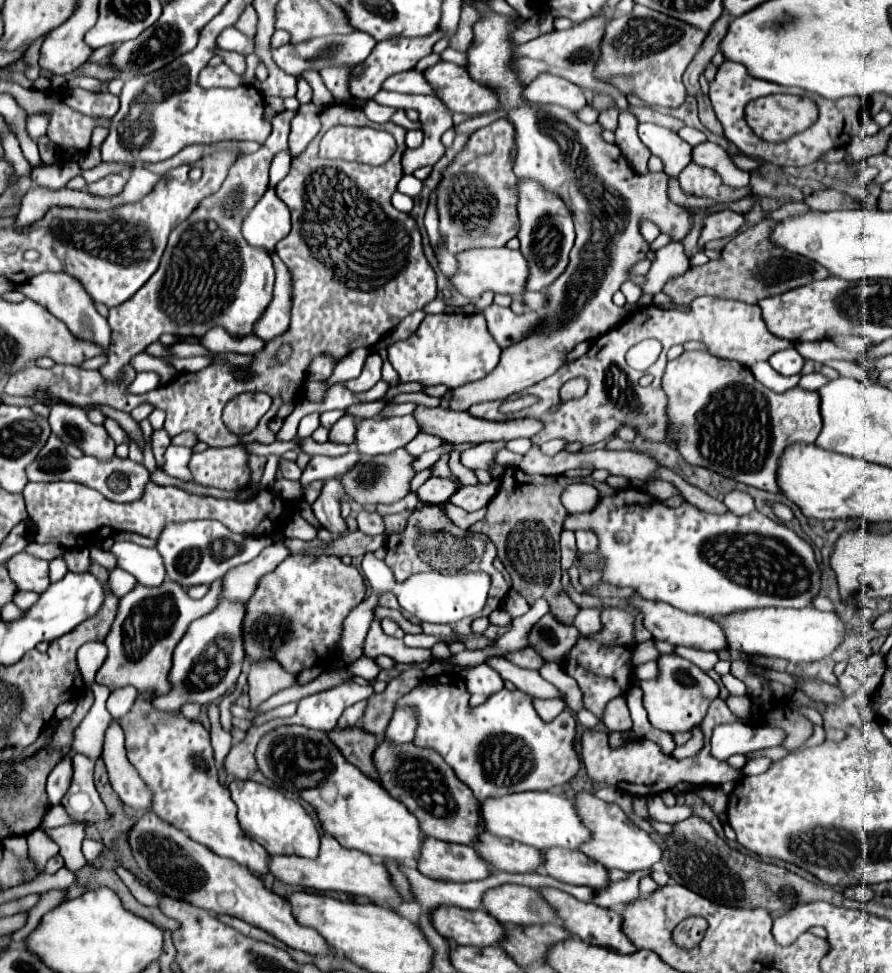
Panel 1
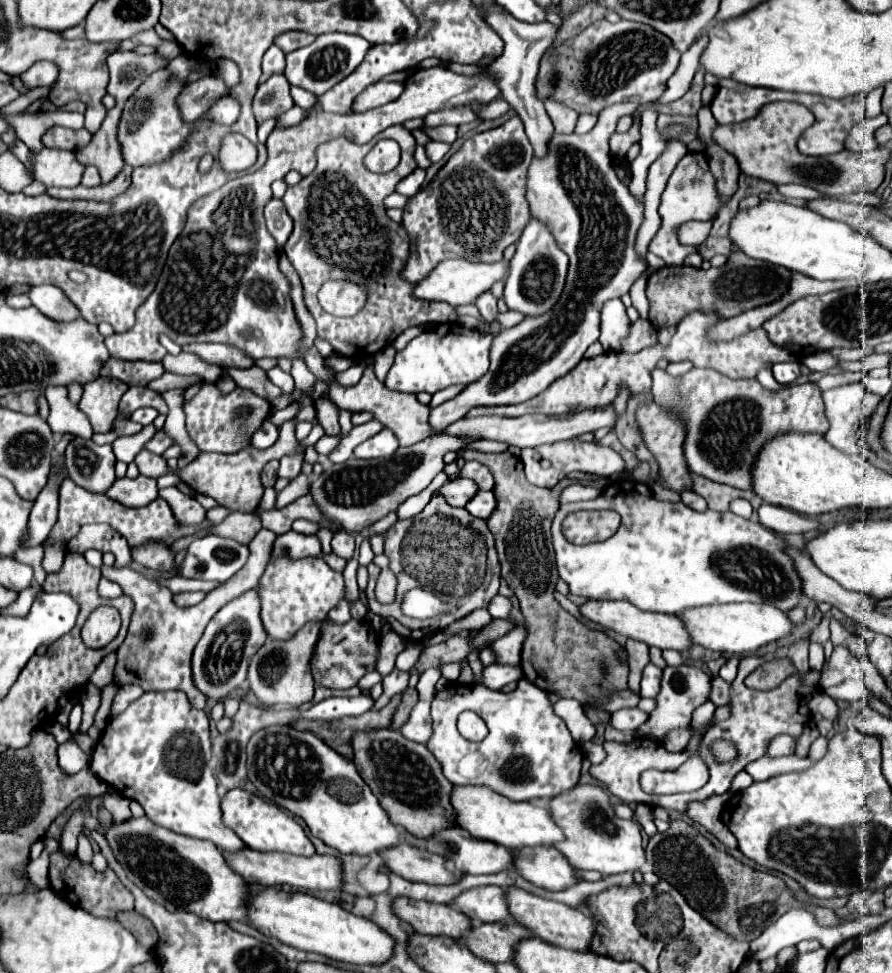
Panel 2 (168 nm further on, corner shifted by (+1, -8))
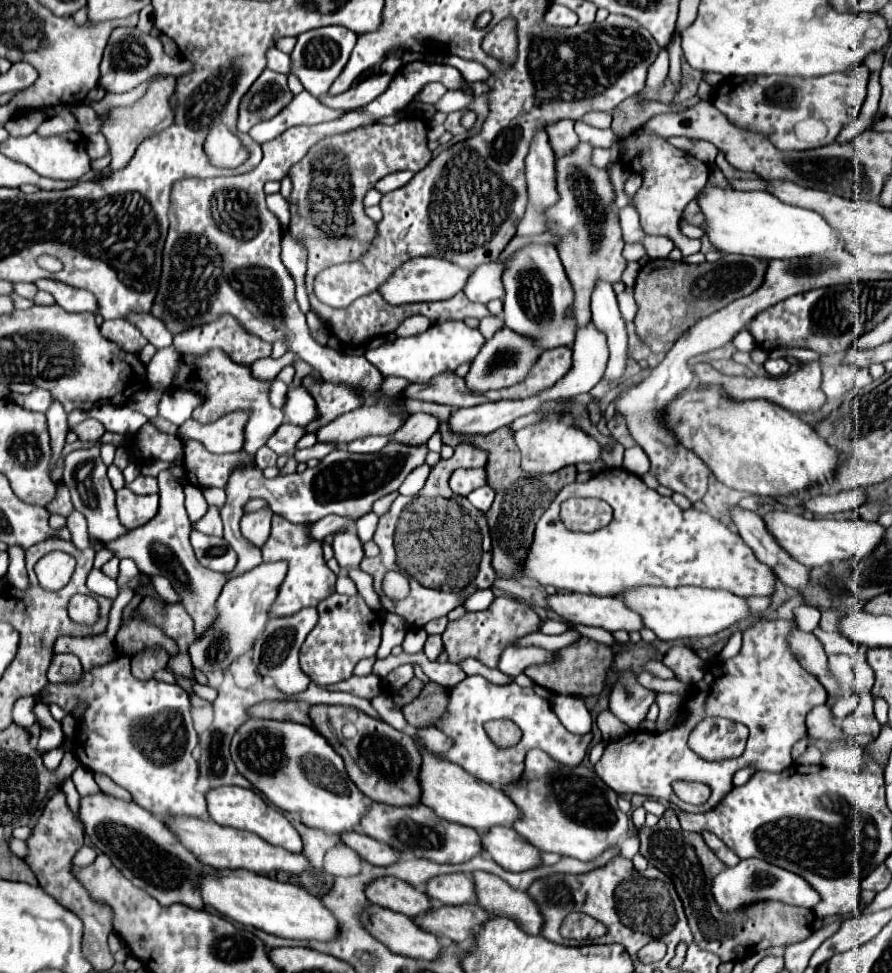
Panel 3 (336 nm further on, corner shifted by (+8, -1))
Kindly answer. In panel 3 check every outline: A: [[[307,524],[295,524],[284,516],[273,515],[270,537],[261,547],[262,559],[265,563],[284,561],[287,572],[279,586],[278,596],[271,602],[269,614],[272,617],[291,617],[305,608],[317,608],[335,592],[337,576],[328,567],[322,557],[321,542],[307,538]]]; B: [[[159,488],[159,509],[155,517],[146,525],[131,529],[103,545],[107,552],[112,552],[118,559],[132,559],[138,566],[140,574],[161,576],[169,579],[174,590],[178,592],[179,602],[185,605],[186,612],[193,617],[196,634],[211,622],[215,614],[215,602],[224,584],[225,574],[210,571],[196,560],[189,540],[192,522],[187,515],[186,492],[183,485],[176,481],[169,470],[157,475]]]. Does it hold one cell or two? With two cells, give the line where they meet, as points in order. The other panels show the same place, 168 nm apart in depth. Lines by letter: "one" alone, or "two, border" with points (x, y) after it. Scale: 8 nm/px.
A: one
B: one

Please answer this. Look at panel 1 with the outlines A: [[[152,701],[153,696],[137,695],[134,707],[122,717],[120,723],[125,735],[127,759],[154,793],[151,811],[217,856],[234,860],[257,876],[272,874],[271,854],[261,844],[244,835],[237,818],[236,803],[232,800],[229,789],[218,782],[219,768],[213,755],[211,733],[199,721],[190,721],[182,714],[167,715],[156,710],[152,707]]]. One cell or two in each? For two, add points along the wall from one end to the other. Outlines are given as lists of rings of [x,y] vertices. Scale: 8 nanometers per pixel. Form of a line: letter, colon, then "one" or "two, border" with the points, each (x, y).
A: one

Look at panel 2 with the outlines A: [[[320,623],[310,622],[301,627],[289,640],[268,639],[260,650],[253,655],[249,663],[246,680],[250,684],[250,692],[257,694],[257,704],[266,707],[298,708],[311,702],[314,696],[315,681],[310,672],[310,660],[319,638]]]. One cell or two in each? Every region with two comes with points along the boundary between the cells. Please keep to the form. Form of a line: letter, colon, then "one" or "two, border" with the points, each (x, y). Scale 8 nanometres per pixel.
A: one

